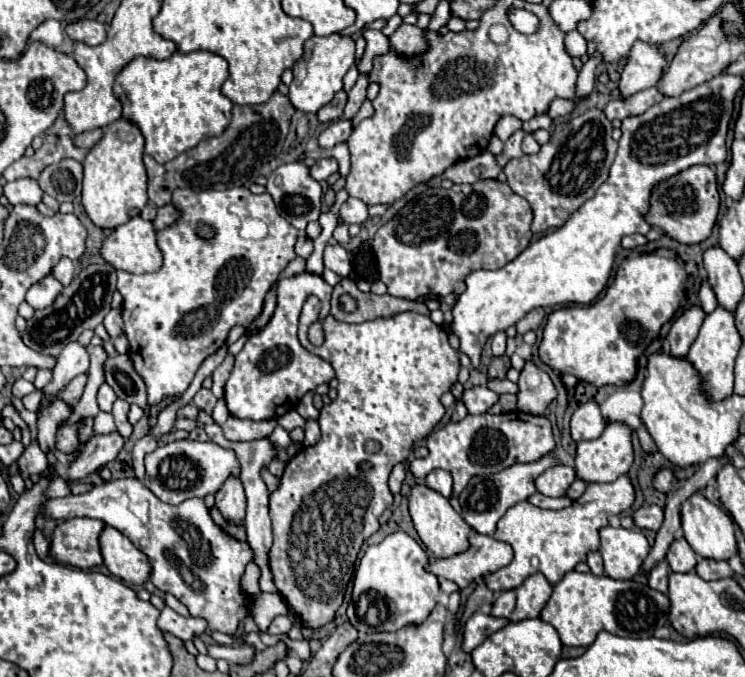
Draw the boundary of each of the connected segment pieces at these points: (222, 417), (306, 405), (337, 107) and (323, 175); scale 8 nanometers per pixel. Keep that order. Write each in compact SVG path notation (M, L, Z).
M223 399L217 401L217 405L215 405L211 417L213 417L213 421L215 421L217 425L223 425L223 423L227 421L227 417L229 417L229 409L225 407L225 401L223 401Z
M309 391L309 393L299 401L299 405L295 407L295 409L297 409L297 413L299 413L301 417L305 417L305 419L317 419L317 417L319 417L319 411L313 407L311 397L313 397L313 393Z
M341 89L333 101L329 105L325 105L321 111L317 111L317 117L319 121L335 121L335 119L341 119L343 117L343 109L345 109L345 103L347 103L347 93Z
M326 157L319 159L319 161L311 167L311 177L313 177L315 181L325 181L329 175L333 175L333 173L337 173L337 171L339 171L337 159Z

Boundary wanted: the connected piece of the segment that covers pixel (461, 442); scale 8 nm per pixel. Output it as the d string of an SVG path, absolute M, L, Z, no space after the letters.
M523 411L501 413L501 415L467 415L461 421L449 421L441 429L435 429L427 437L429 455L423 459L415 459L411 463L411 471L417 479L425 479L425 475L433 469L445 469L453 477L453 497L467 487L469 479L475 475L497 473L513 463L531 463L541 459L543 455L555 449L555 439L551 433L551 423L543 415L529 415Z

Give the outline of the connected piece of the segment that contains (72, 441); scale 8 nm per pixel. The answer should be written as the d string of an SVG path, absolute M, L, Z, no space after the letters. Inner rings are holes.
M61 423L57 429L55 445L63 453L73 453L79 447L79 423L73 423L73 425Z

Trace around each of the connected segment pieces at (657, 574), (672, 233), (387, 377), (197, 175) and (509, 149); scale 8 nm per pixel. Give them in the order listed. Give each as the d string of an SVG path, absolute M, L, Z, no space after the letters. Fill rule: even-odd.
M663 559L661 563L657 563L657 567L651 569L649 585L661 593L667 593L667 577L669 577L669 563Z
M695 165L679 175L659 183L659 189L651 195L651 209L647 213L647 223L657 225L669 237L677 239L679 243L701 243L711 235L711 229L717 221L719 213L719 191L717 191L717 175L715 169L705 165Z
M311 295L301 311L299 341L307 351L325 359L335 369L339 381L337 399L321 409L319 443L301 449L289 459L279 487L269 495L269 515L273 521L273 549L269 553L269 565L275 577L275 587L283 595L289 611L307 623L309 629L321 629L333 621L343 603L363 541L379 531L379 517L393 503L393 495L387 487L387 477L393 465L407 461L413 445L425 439L441 421L445 407L439 397L457 381L461 367L457 351L449 345L443 327L435 325L427 315L411 311L359 325L339 323L329 315L323 321L325 343L321 347L313 347L307 339L307 329L319 319L319 309L321 301ZM365 439L377 439L381 443L381 451L373 455L365 453Z
M275 91L271 99L255 107L233 107L231 123L219 137L201 141L195 149L181 153L177 159L157 165L151 156L144 154L143 162L148 176L149 201L157 207L171 203L171 191L177 187L203 191L203 189L227 189L239 187L255 179L263 163L273 161L287 137L287 101L289 97ZM261 111L261 113L259 113ZM191 161L191 167L189 167Z
M519 129L505 142L504 151L497 157L501 167L504 167L511 159L524 155L521 146L525 135L527 133L523 129Z

